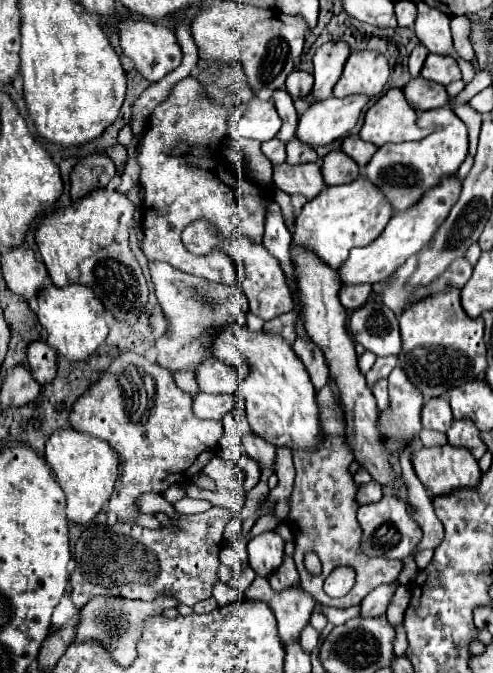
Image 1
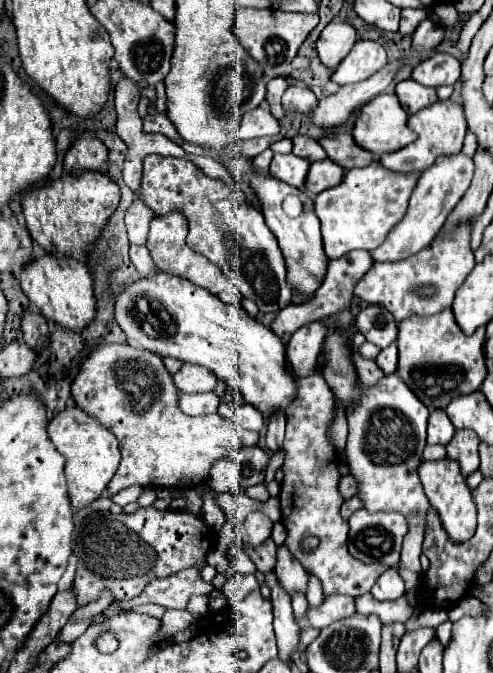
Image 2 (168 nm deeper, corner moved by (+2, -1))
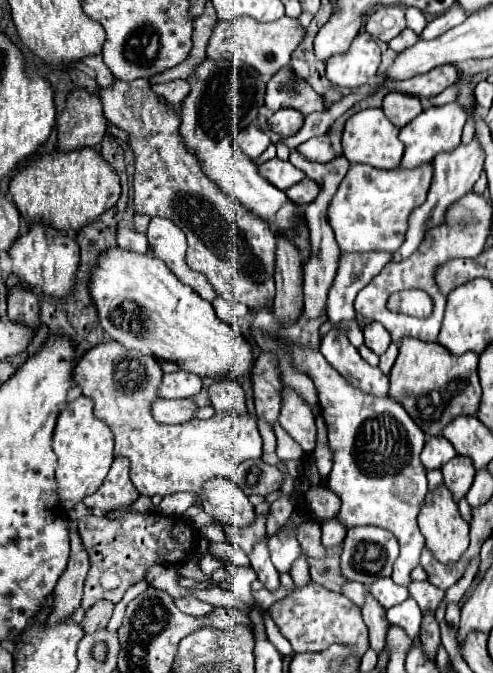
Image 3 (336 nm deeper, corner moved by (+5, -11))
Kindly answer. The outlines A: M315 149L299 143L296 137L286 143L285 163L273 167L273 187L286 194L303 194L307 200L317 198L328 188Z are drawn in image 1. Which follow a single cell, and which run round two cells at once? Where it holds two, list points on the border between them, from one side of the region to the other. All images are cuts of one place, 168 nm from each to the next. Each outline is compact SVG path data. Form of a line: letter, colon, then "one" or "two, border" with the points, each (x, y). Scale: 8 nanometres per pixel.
A: two, border (319, 162), (302, 163), (285, 163)

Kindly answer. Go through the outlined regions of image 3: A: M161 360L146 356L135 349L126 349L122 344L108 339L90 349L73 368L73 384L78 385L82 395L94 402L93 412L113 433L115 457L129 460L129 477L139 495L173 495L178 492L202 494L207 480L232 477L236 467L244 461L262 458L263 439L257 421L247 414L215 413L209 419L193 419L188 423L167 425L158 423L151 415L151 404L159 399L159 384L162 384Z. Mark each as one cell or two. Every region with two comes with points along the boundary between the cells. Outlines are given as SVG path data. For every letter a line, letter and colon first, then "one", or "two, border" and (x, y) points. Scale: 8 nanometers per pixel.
A: one

